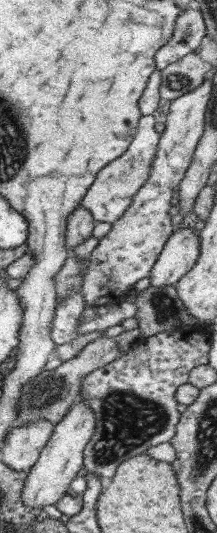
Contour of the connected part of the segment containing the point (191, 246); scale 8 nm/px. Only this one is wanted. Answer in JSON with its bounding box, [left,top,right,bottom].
[149,228,199,286]

